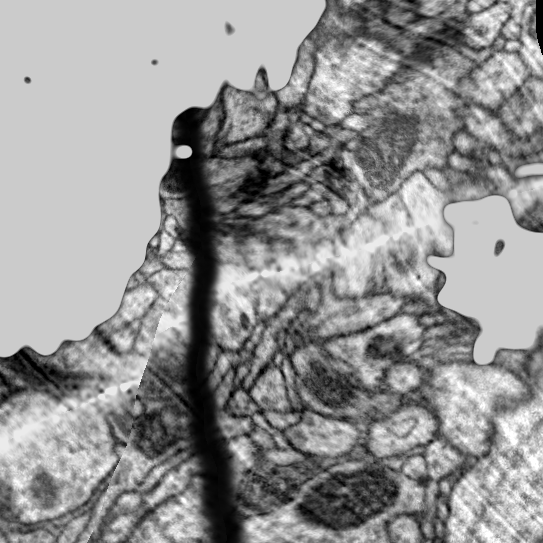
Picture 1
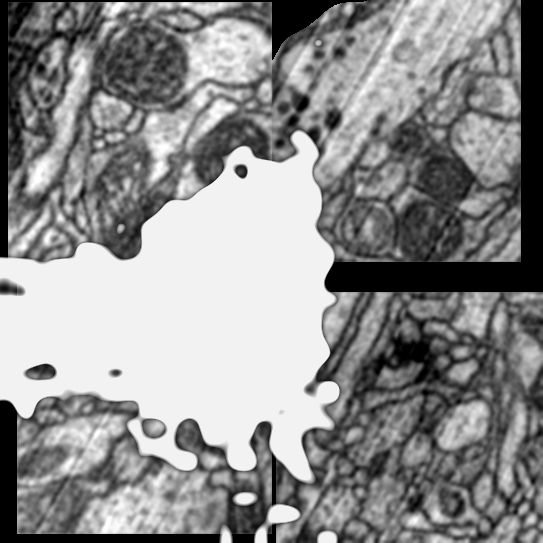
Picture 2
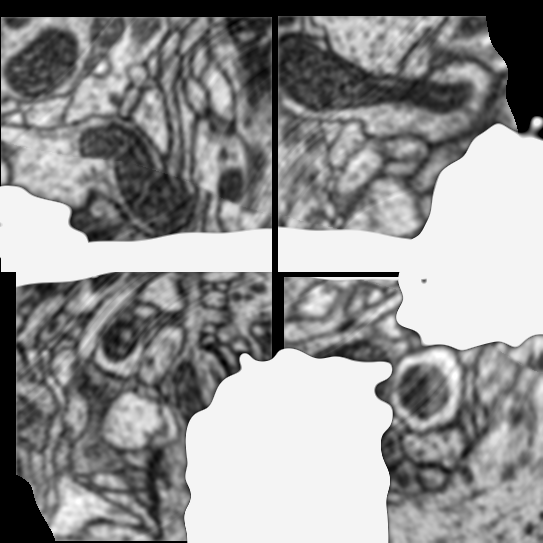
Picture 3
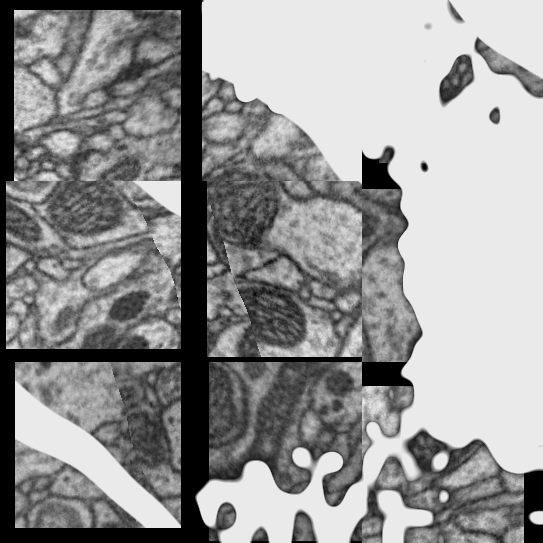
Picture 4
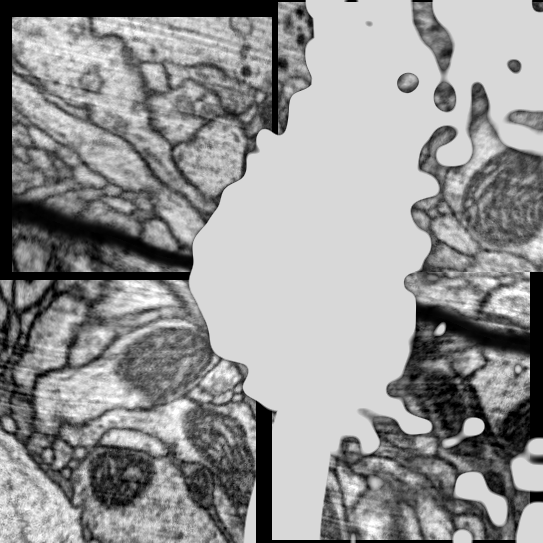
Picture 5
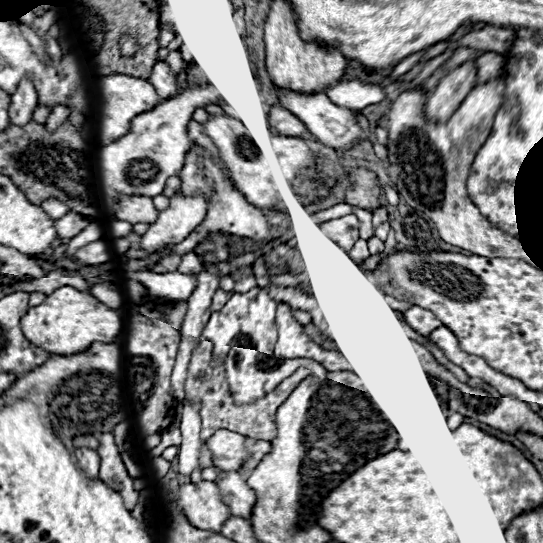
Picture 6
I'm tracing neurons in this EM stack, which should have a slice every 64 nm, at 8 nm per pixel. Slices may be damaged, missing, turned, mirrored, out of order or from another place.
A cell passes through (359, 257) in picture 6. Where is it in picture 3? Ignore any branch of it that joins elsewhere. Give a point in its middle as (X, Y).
(169, 46)

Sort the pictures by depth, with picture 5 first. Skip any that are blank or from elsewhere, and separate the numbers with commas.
5, 2, 4, 3, 1, 6

